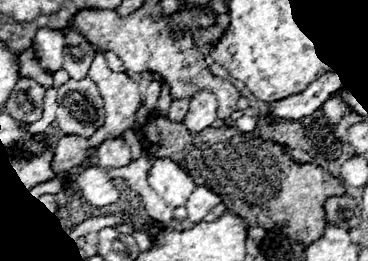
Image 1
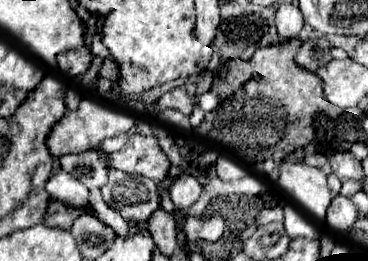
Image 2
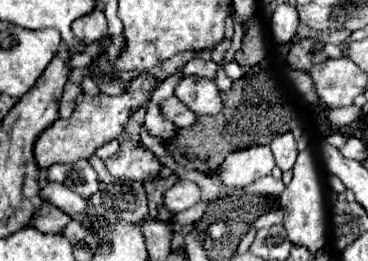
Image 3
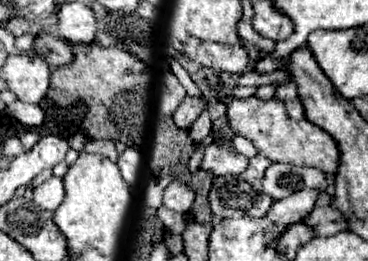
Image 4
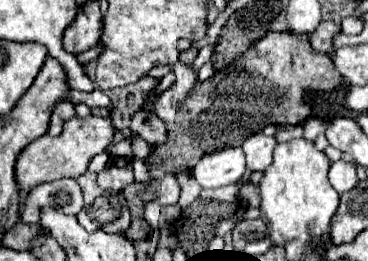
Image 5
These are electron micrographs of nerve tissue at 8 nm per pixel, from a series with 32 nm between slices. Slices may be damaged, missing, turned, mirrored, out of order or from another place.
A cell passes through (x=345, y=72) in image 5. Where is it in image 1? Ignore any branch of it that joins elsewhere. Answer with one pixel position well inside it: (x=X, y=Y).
(x=334, y=255)

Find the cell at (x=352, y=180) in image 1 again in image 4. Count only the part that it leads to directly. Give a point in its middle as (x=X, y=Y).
(x=77, y=23)

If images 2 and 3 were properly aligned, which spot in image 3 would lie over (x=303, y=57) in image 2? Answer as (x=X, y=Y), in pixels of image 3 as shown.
(x=299, y=55)

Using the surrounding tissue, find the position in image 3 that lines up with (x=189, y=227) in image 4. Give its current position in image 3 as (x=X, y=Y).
(x=166, y=227)

